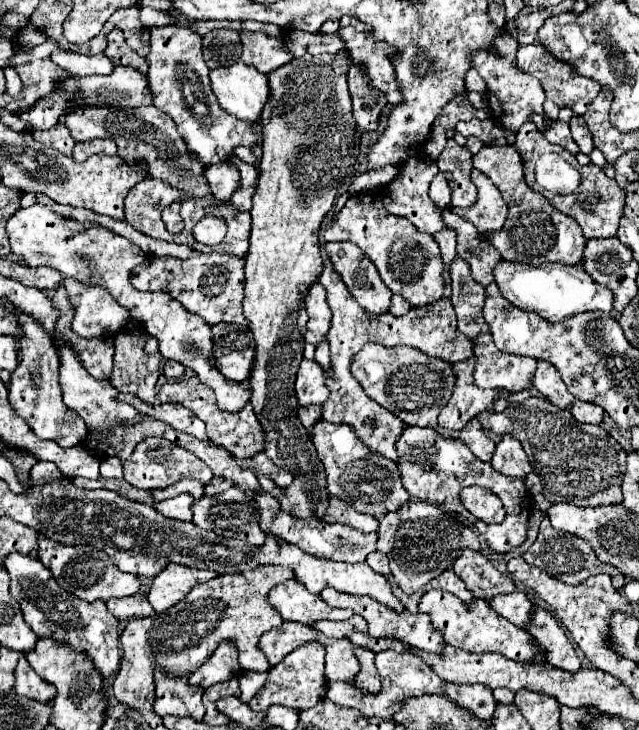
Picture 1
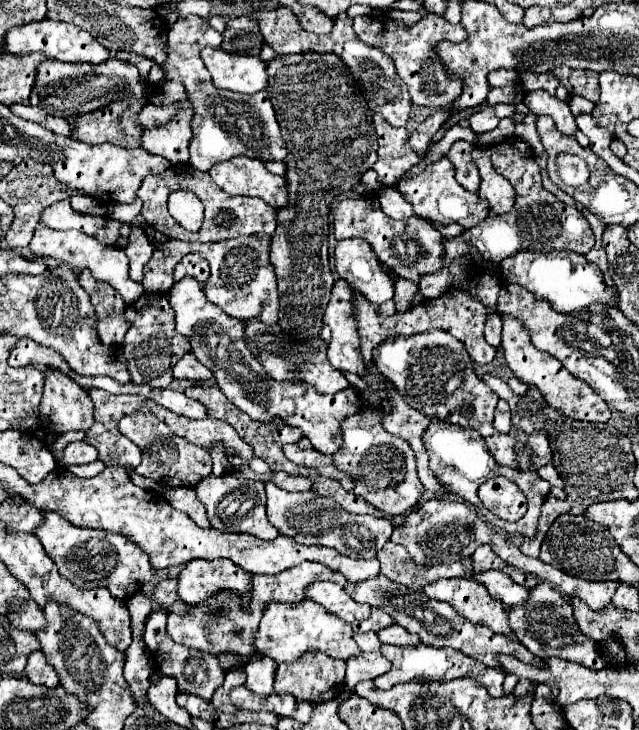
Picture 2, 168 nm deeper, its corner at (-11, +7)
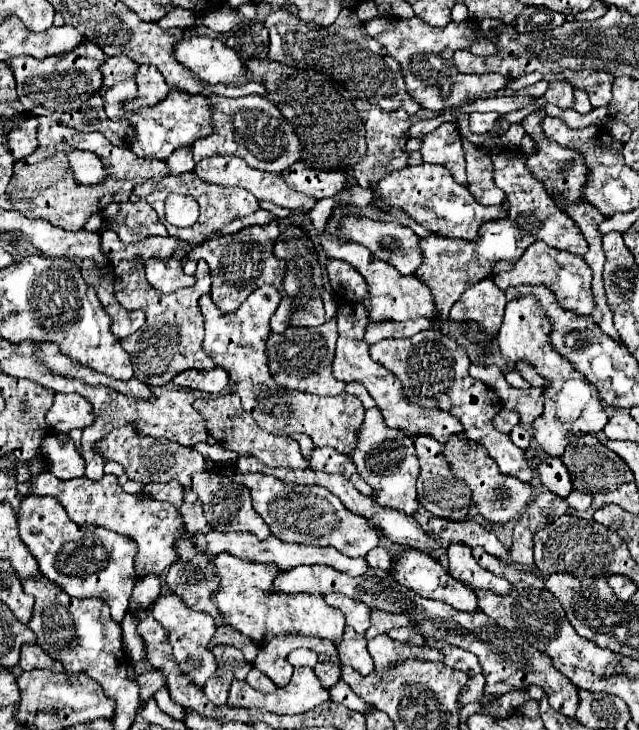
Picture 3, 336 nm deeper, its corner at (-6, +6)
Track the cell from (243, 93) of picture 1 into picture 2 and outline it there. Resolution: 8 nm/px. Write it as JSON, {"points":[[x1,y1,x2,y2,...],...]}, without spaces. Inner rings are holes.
{"points":[[206,46,200,52,200,58,210,70,212,80,218,88,242,94,254,94,266,88,266,64,260,62,258,56,240,56,230,54,222,48]]}

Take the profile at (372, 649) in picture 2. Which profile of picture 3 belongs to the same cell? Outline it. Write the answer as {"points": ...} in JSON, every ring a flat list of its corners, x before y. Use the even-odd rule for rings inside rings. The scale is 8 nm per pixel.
{"points":[[345,629,341,643,337,645,339,659,343,665,351,665,361,675,373,673,373,659,367,651,367,639,351,629]]}

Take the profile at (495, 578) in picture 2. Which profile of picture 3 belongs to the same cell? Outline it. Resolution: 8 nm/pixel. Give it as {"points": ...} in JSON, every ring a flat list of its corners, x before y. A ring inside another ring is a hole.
{"points":[[453,543,449,549,449,573,453,579,479,589,479,591,491,591,499,597,505,597,513,591,513,585,505,577,497,577,483,567,477,565,477,561,471,555,471,547,463,543]]}

